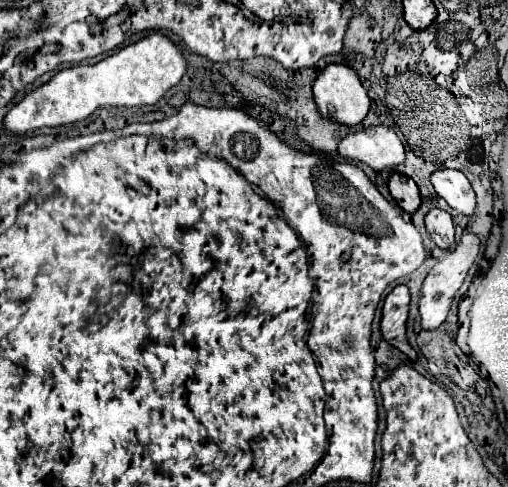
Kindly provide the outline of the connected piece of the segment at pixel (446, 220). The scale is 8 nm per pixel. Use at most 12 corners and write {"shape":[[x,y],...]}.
{"shape":[[444,210],[424,216],[426,230],[440,248],[454,244],[454,222]]}

